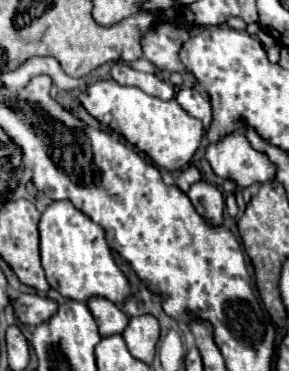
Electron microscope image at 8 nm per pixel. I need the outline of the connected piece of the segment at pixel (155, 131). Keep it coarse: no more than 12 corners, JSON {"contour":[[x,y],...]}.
{"contour":[[114,79],[80,103],[156,165],[186,167],[204,135],[174,99]]}

